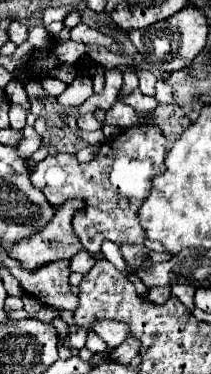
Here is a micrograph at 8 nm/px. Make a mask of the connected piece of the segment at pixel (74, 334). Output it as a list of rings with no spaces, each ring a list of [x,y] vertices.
[[[69,326],[69,343],[72,349],[82,349],[86,345],[87,331],[76,326]]]

